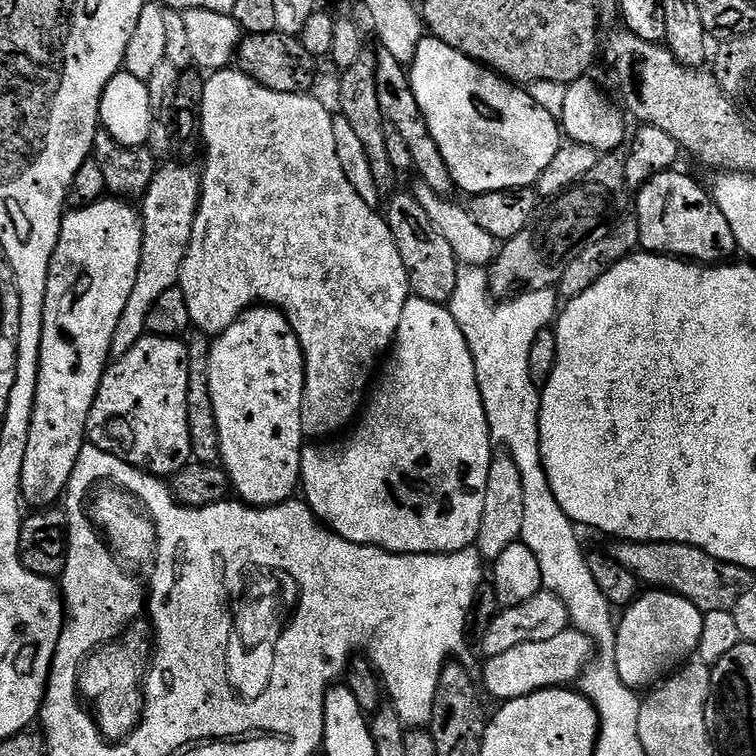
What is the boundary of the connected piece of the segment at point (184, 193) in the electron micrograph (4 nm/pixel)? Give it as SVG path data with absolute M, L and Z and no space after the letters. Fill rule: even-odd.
M168 162L165 166L157 167L154 174L154 182L146 190L142 197L142 223L144 225L144 237L142 238L142 254L138 266L138 278L134 278L134 291L130 293L130 299L126 302L126 310L122 310L122 318L118 318L118 327L114 330L112 339L112 356L119 358L125 356L133 346L147 333L146 314L150 314L150 306L158 299L167 288L175 288L180 283L180 271L182 262L186 258L186 250L190 246L190 238L194 230L194 218L200 205L200 177L199 167L195 168L192 162Z

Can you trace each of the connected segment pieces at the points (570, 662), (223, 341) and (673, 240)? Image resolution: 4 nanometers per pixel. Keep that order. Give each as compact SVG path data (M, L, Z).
M569 630L549 638L547 642L522 642L506 654L487 657L484 664L484 682L496 702L522 698L543 688L572 686L580 679L594 655L592 639L586 634Z
M253 306L243 312L225 332L212 340L212 349L208 359L208 381L210 382L210 398L214 402L214 418L218 418L218 438L220 439L220 459L225 472L228 473L230 488L243 503L254 508L269 508L281 504L284 500L293 499L297 495L300 483L300 455L306 447L306 437L302 430L302 402L304 401L304 351L290 326L287 316L278 308L271 306Z
M681 170L663 172L650 182L646 182L635 193L634 208L636 212L634 218L638 222L638 234L640 235L640 248L645 253L658 256L670 256L687 260L689 262L699 262L709 266L715 266L727 261L731 252L737 251L734 230L730 230L730 222L726 222L726 214L718 210L711 191L707 187L703 188L696 180L691 180L686 173Z

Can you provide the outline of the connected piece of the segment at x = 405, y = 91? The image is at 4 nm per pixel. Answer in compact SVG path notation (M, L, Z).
M380 48L376 52L376 77L378 104L382 106L387 127L398 130L398 135L406 141L406 147L410 150L412 168L420 175L419 181L430 186L434 194L445 198L451 197L457 191L456 183L450 174L450 166L446 166L446 158L442 158L442 150L438 150L438 142L434 142L434 134L430 134L430 126L426 126L422 106L418 106L418 98L414 98L409 69L400 64L398 58L390 54L390 50Z

